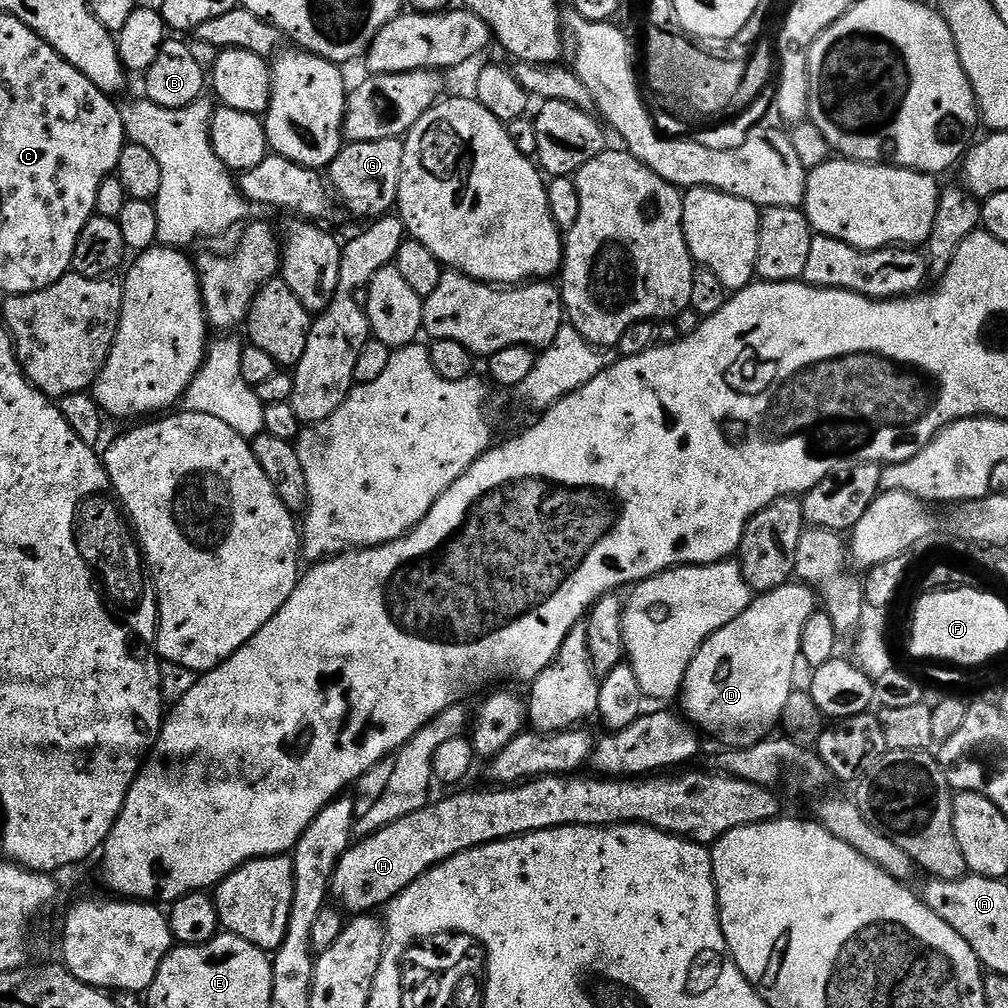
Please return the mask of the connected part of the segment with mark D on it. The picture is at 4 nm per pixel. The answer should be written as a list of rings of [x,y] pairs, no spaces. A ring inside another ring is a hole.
[[[789,582],[778,586],[778,590],[759,593],[734,622],[726,622],[722,630],[710,634],[694,654],[678,697],[678,704],[684,707],[683,715],[705,737],[713,736],[724,746],[748,748],[765,739],[771,733],[768,731],[779,725],[786,698],[790,698],[794,690],[796,664],[801,663],[802,630],[806,630],[806,622],[810,622],[817,611],[818,597],[806,584]]]

